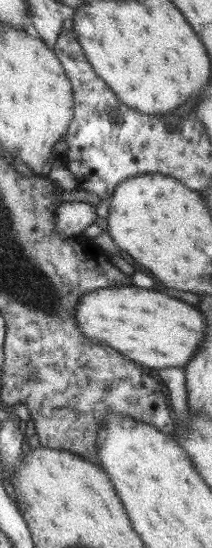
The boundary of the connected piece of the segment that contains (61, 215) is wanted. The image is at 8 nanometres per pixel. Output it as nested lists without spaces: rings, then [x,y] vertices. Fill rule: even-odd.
[[[61,202],[54,211],[54,230],[64,236],[77,236],[85,227],[94,223],[96,210],[93,205],[75,202]]]

